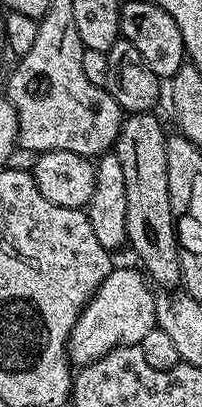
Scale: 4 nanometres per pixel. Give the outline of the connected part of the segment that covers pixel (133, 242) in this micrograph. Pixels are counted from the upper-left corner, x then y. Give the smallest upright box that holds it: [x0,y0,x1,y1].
[112,111,182,289]

